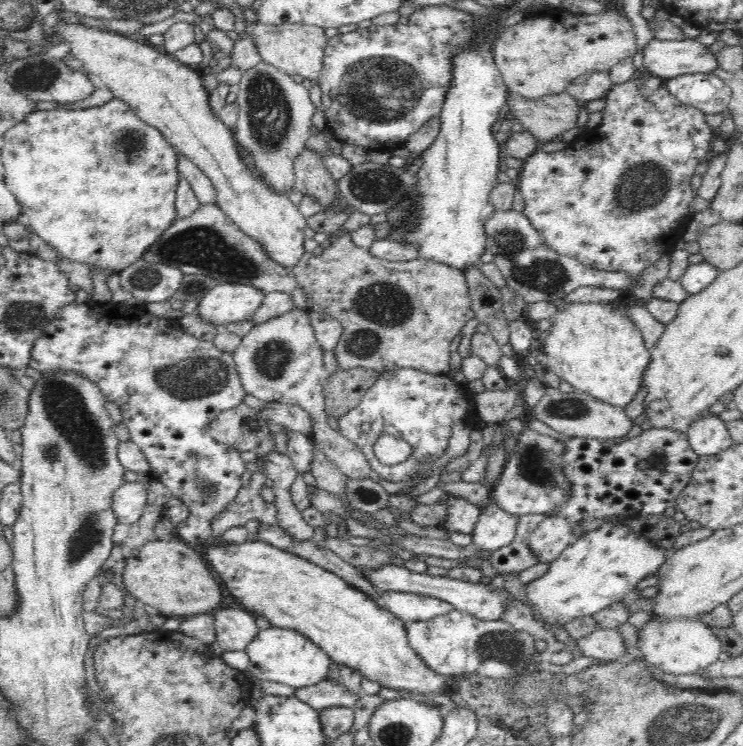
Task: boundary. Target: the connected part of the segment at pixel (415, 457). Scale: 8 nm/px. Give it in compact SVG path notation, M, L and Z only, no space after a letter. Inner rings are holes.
M395 368L394 370L383 372L376 379L376 382L364 393L360 404L356 408L351 408L339 421L339 431L342 436L358 445L363 454L369 461L371 468L384 480L390 482L400 482L400 480L409 480L412 476L425 472L432 466L433 462L438 460L448 446L448 438L451 436L454 422L462 421L462 424L471 425L476 421L474 399L471 391L462 386L458 386L449 377L449 375L428 373L419 371L415 368ZM382 434L391 434L396 438L404 439L410 443L412 452L406 462L388 466L380 463L374 455L374 444Z

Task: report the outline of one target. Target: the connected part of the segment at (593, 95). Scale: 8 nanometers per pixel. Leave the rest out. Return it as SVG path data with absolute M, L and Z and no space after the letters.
M594 71L574 79L565 91L572 98L591 104L592 100L603 100L613 85L608 71Z

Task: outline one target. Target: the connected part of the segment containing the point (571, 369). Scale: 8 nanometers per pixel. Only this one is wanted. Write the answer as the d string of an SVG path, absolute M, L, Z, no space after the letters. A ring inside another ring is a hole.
M621 298L612 302L566 302L563 310L556 310L550 335L542 346L542 351L546 354L544 367L569 382L575 390L606 404L623 408L630 404L642 388L642 376L646 366L650 364L651 354L638 328L624 317L625 308L626 304Z

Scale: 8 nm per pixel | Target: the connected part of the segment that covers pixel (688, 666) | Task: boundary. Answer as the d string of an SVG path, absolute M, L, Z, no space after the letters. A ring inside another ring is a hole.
M652 618L639 632L638 646L644 660L672 675L696 675L717 662L722 652L720 639L701 619Z

